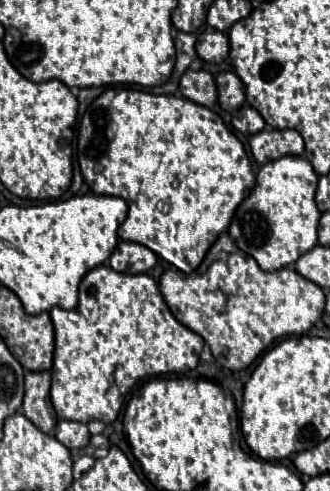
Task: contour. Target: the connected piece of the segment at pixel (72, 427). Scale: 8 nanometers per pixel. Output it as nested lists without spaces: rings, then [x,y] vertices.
[[[59,420],[57,424],[57,432],[55,438],[65,444],[69,450],[73,448],[85,448],[89,444],[89,430],[85,424],[81,422],[71,422],[71,420]]]

